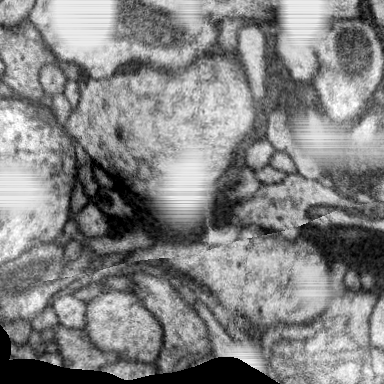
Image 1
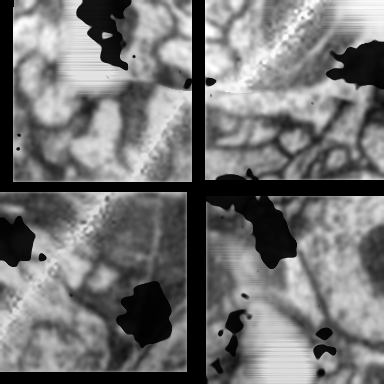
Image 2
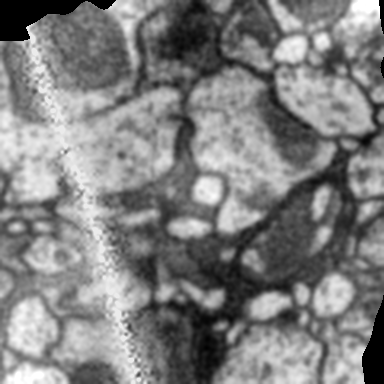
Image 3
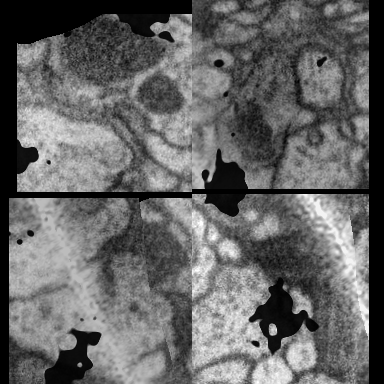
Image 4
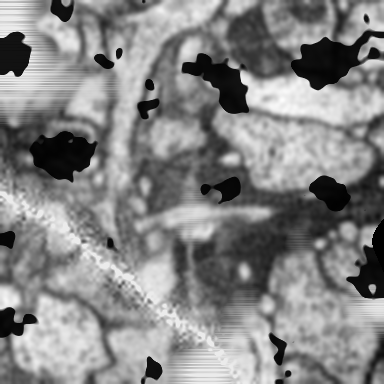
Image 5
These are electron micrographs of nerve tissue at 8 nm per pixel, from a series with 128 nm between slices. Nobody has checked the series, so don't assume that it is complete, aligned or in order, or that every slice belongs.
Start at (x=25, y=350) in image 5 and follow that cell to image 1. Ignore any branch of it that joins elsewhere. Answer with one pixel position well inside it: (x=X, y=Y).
(x=118, y=323)

